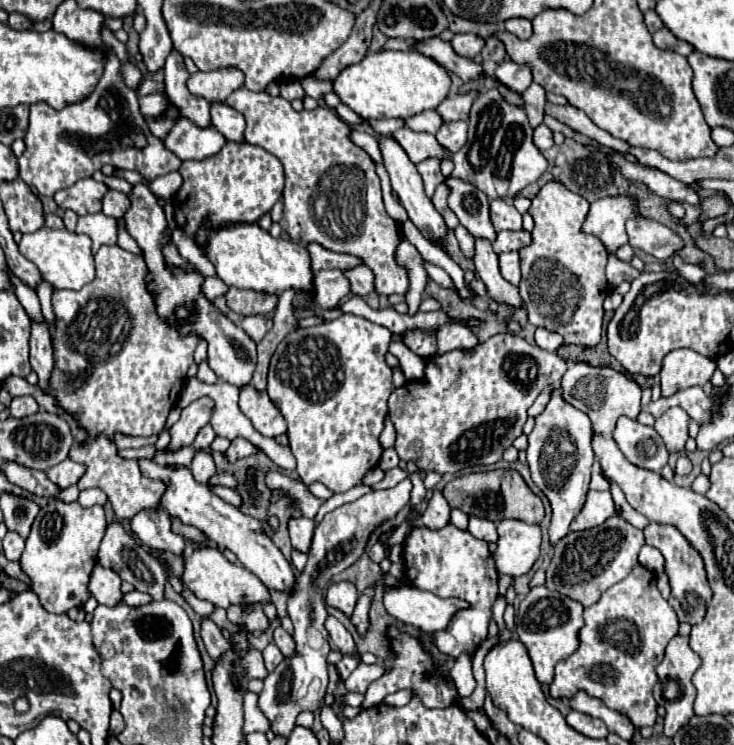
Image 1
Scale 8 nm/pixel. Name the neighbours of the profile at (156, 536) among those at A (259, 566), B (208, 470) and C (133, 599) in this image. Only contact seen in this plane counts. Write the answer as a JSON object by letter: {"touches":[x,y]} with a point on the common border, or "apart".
{"A":{"touches":[166,511]},"B":"apart","C":"apart"}

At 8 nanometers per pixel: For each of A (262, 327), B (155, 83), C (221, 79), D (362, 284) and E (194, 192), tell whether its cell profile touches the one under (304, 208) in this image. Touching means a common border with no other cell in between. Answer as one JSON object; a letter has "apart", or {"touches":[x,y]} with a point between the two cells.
{"A":"apart","B":"apart","C":{"touches":[233,91]},"D":{"touches":[372,273]},"E":{"touches":[276,157]}}

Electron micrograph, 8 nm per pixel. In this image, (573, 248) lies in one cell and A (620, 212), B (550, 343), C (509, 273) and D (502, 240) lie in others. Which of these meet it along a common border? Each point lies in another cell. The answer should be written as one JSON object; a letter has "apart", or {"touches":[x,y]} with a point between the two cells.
{"A":{"touches":[591,233]},"B":{"touches":[552,331]},"C":{"touches":[519,267]},"D":{"touches":[529,243]}}

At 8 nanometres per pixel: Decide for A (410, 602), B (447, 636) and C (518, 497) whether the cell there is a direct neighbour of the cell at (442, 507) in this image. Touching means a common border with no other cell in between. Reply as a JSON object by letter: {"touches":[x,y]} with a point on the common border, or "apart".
{"A":"apart","B":{"touches":[429,527]},"C":{"touches":[446,500]}}

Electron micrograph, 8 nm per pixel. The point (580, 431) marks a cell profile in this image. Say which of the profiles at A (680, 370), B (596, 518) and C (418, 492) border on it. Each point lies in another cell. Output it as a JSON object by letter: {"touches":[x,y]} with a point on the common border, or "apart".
{"A":"apart","B":{"touches":[579,511]},"C":"apart"}

